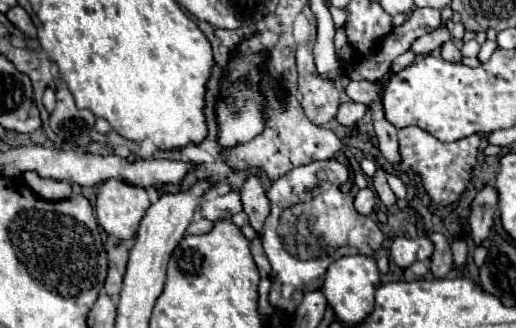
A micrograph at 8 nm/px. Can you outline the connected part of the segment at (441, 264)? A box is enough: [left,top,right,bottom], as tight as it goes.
[428,232,452,278]

